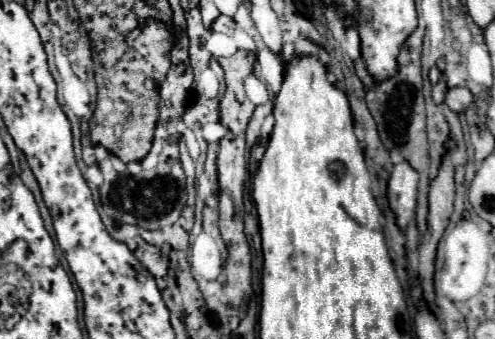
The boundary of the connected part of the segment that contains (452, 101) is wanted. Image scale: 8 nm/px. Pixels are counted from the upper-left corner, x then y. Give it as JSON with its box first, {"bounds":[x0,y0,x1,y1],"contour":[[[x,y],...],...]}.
{"bounds":[445,87,473,113],"contour":[[[453,87],[445,95],[447,107],[453,109],[453,111],[457,111],[457,113],[465,111],[471,105],[471,101],[473,101],[473,95],[471,95],[471,91],[467,87]]]}

